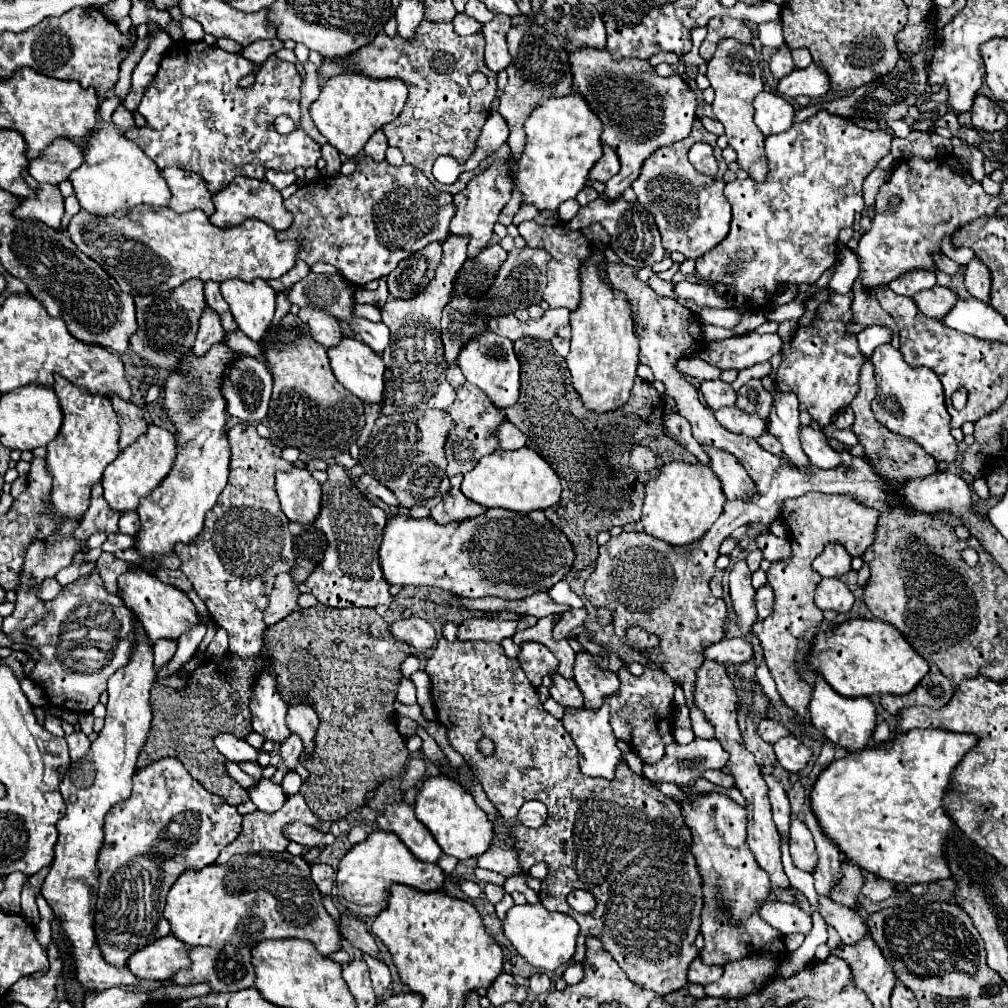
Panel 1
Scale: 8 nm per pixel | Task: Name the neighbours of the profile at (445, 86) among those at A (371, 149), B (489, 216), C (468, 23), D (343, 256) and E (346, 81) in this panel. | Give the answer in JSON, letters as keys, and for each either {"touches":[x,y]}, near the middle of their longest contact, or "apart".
{"A":{"touches":[385,136]},"B":{"touches":[471,178]},"C":{"touches":[462,35]},"D":{"touches":[428,179]},"E":{"touches":[385,79]}}

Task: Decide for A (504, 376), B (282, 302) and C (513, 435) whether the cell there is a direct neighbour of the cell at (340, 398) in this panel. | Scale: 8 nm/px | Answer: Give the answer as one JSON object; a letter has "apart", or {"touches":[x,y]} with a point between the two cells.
{"A":"apart","B":{"touches":[281,320]},"C":"apart"}

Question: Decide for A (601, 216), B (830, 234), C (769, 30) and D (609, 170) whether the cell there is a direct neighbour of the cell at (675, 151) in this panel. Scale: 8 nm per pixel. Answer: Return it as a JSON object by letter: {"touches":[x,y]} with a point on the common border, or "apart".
{"A":{"touches":[655,223]},"B":{"touches":[729,224]},"C":"apart","D":"apart"}

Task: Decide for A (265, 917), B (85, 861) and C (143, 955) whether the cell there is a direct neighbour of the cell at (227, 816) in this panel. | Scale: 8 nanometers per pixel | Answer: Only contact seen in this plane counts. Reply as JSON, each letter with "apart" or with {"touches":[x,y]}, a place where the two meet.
{"A":{"touches":[172,885]},"B":{"touches":[99,876]},"C":{"touches":[145,946]}}

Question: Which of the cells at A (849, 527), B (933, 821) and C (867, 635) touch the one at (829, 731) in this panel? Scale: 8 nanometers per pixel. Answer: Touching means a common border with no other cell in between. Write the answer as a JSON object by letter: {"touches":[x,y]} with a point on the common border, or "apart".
{"A":{"touches":[810,719]},"B":{"touches":[857,750]},"C":{"touches":[837,691]}}

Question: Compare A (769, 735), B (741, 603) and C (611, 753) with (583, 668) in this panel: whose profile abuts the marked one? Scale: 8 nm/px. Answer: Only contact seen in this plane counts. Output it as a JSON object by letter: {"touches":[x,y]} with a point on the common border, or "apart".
{"A":"apart","B":"apart","C":{"touches":[602,701]}}

